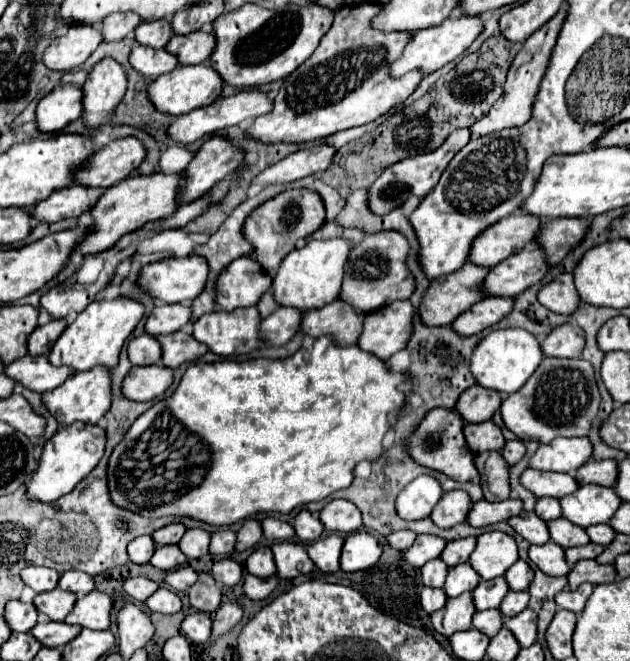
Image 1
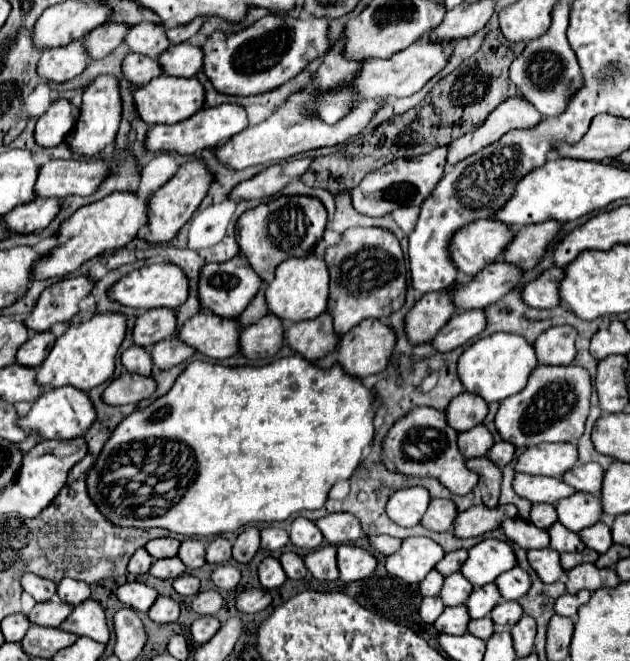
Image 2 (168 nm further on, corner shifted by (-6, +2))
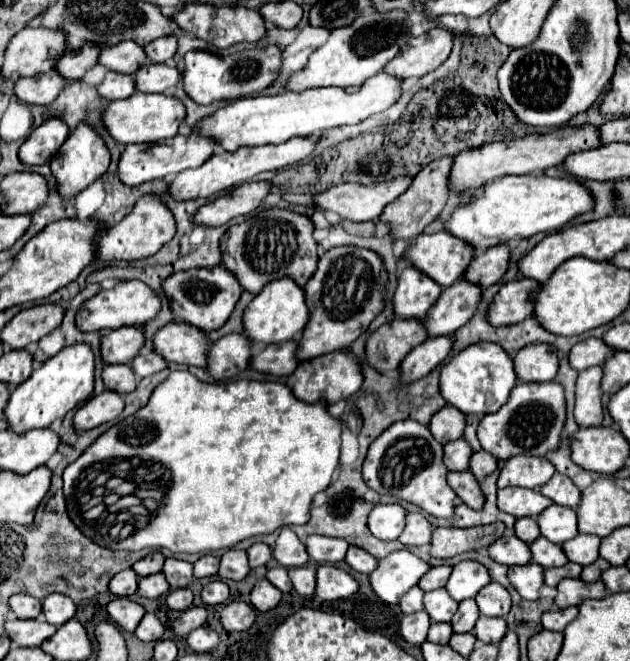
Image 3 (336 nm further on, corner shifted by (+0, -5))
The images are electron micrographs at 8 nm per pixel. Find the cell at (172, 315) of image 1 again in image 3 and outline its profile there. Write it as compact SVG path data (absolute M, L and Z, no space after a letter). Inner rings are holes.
M120 327L102 337L102 359L106 363L130 363L144 347L142 327Z

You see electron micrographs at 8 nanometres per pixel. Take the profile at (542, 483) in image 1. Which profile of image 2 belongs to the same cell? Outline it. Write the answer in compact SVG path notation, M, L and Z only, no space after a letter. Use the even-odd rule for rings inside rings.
M516 474L512 482L514 492L520 498L530 500L532 504L556 504L562 498L568 498L576 490L568 484L562 484L560 478L544 478L544 476L526 476Z

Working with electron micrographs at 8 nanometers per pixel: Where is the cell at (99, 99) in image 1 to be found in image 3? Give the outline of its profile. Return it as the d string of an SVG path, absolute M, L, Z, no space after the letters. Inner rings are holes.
M86 121L86 123L80 123L80 127L76 127L70 137L64 141L64 145L60 147L60 151L52 157L50 161L50 167L52 167L52 173L58 181L58 191L60 195L64 197L72 197L72 195L78 195L82 189L86 189L96 177L104 175L106 169L110 165L110 151L104 143L104 139L98 135L98 131Z

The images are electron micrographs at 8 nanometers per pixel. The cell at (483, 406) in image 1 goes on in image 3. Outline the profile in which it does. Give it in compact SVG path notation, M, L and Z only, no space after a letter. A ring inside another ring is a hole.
M446 405L442 407L430 421L430 431L432 435L444 445L446 441L454 441L460 439L464 435L464 427L466 427L466 415L452 407Z

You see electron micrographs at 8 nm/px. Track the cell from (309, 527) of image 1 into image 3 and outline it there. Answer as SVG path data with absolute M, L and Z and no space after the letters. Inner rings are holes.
M282 529L274 547L274 559L284 567L298 567L308 563L308 551L292 529Z

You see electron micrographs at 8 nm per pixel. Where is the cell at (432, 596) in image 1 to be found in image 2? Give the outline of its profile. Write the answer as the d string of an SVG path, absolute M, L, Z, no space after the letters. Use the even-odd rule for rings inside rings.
M434 596L434 598L424 598L424 600L422 600L418 614L420 614L422 622L432 624L432 622L442 614L442 610L444 610L442 600L438 600L438 596Z

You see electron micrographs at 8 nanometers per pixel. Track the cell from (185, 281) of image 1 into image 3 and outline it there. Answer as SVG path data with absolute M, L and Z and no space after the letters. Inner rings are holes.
M132 279L122 281L112 289L102 289L98 295L88 299L76 313L76 325L80 331L106 331L124 325L144 325L150 319L154 319L158 311L160 311L160 297L152 291L152 287Z

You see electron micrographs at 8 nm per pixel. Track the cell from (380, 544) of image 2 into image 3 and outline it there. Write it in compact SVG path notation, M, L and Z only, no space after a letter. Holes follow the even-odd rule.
M348 547L346 553L346 563L360 573L372 573L374 567L378 565L378 559L374 555L368 555L368 551L364 551L362 547Z

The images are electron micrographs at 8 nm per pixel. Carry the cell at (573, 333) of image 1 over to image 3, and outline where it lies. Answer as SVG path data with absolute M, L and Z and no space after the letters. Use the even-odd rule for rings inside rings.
M548 343L528 345L514 357L514 367L520 381L552 381L558 371L556 347Z

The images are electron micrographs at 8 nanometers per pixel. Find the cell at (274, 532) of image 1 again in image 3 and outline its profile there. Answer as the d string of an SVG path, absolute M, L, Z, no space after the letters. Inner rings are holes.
M254 543L248 549L248 559L250 559L250 567L258 567L258 565L266 565L272 559L272 549L266 543Z

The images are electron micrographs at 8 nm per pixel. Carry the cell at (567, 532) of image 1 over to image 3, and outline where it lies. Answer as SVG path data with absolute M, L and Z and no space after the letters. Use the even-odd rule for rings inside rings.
M538 537L534 541L534 545L530 545L532 549L532 557L534 557L534 563L542 565L542 567L562 567L564 563L568 563L568 557L564 555L564 551L560 551L560 545L544 539L544 537Z

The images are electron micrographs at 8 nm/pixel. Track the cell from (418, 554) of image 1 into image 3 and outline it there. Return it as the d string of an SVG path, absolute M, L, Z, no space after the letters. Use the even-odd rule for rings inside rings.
M400 549L380 559L376 571L370 573L370 583L382 601L396 605L398 599L406 595L424 573L428 573L428 569L430 565L426 561L408 549Z

